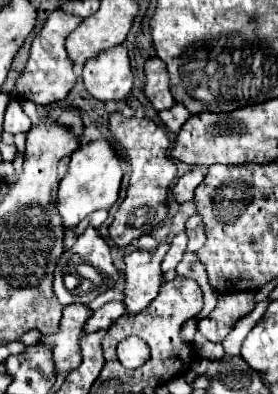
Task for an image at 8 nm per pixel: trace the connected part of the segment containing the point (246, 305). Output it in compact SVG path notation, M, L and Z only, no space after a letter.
M240 291L234 295L218 295L218 305L214 311L200 321L198 331L212 343L222 343L234 325L252 313L256 301L254 291Z

